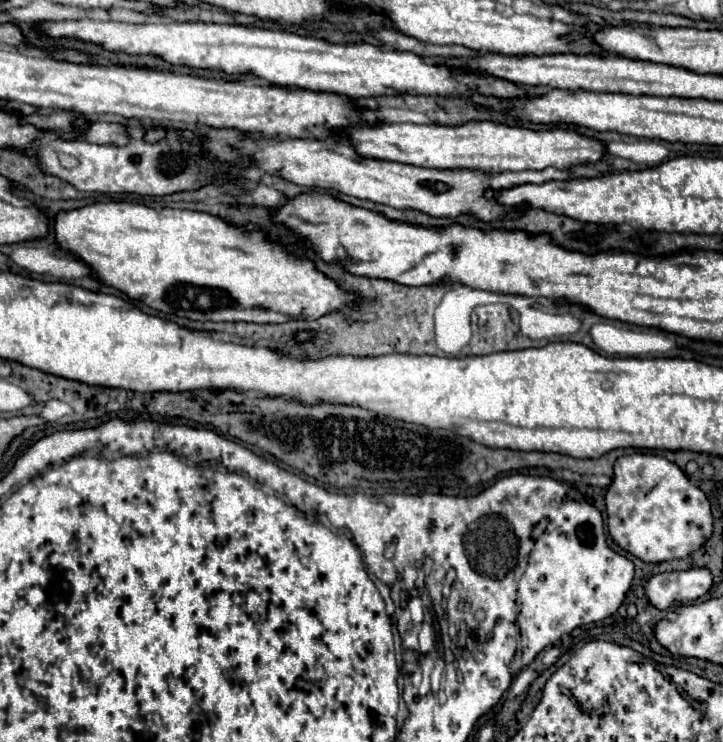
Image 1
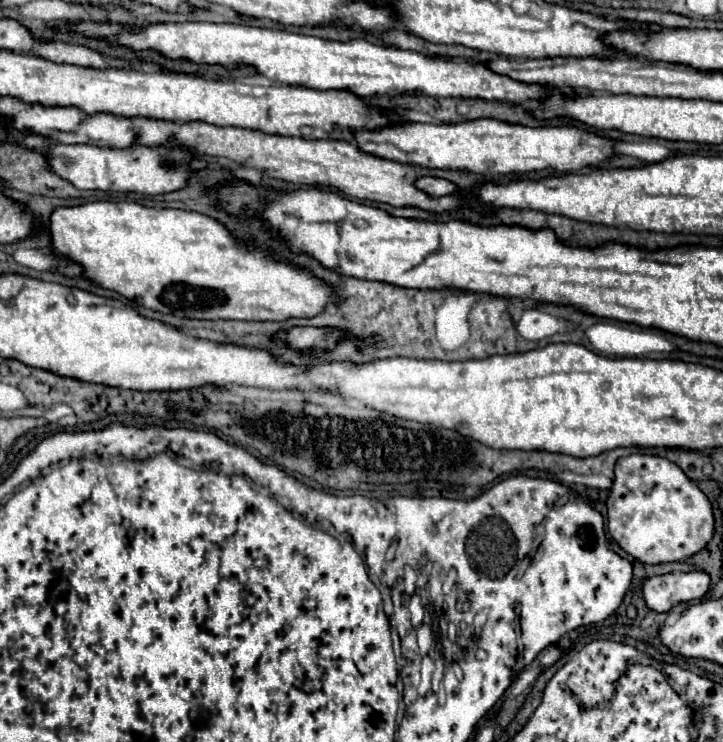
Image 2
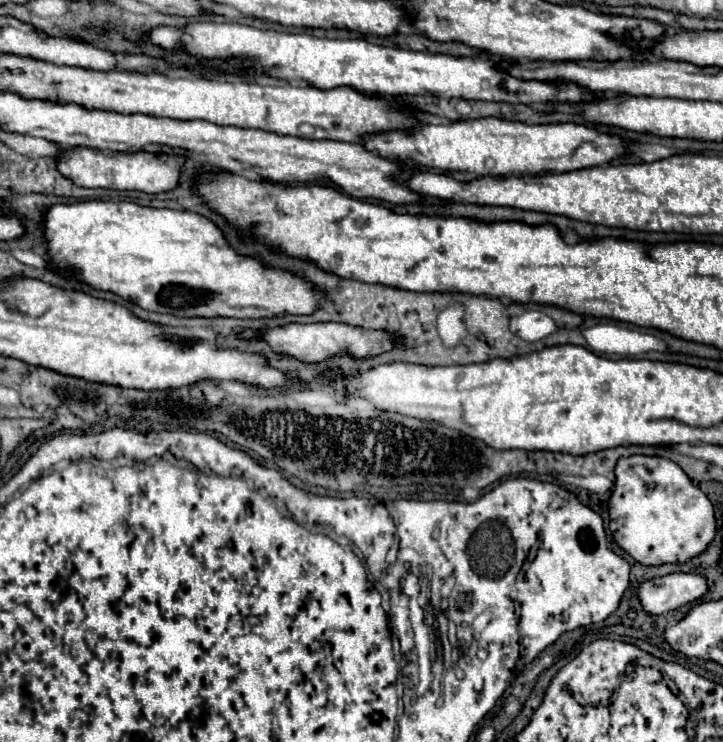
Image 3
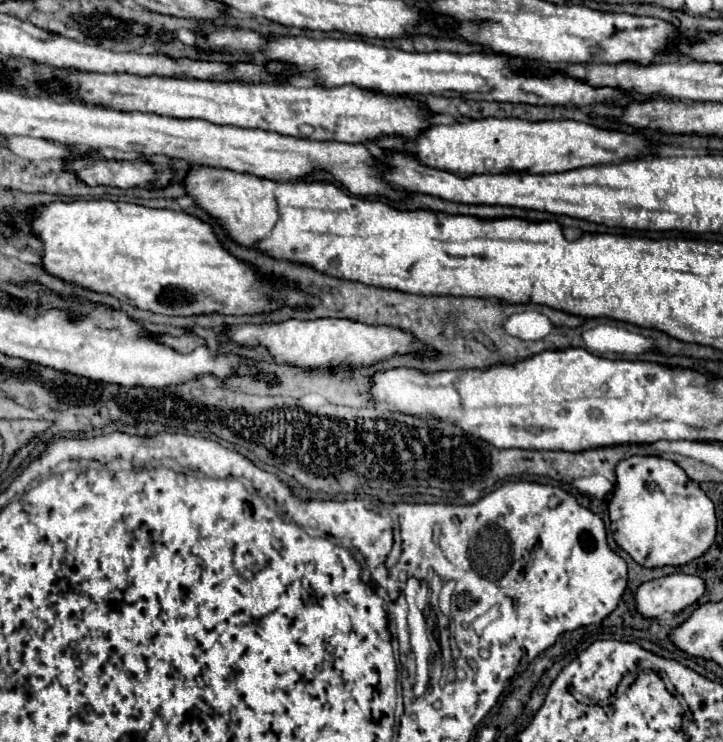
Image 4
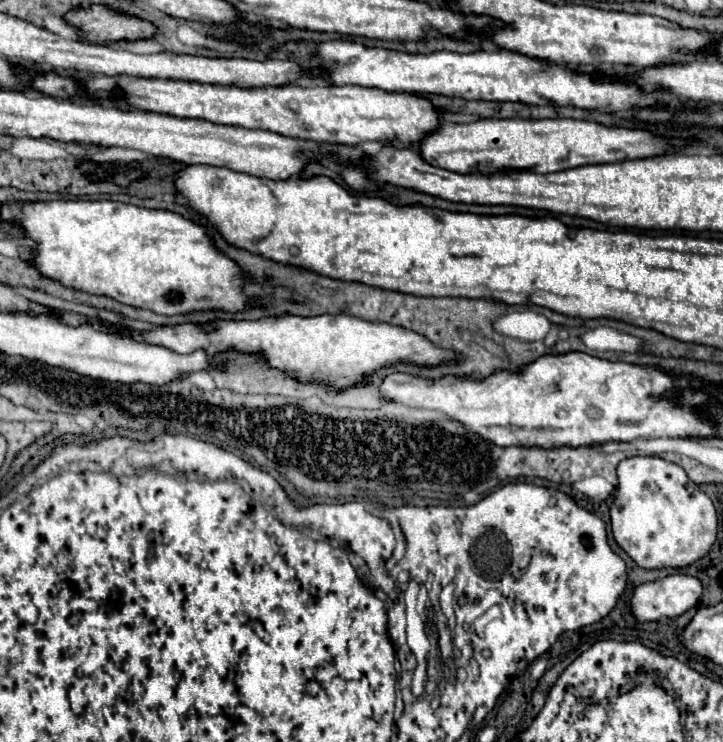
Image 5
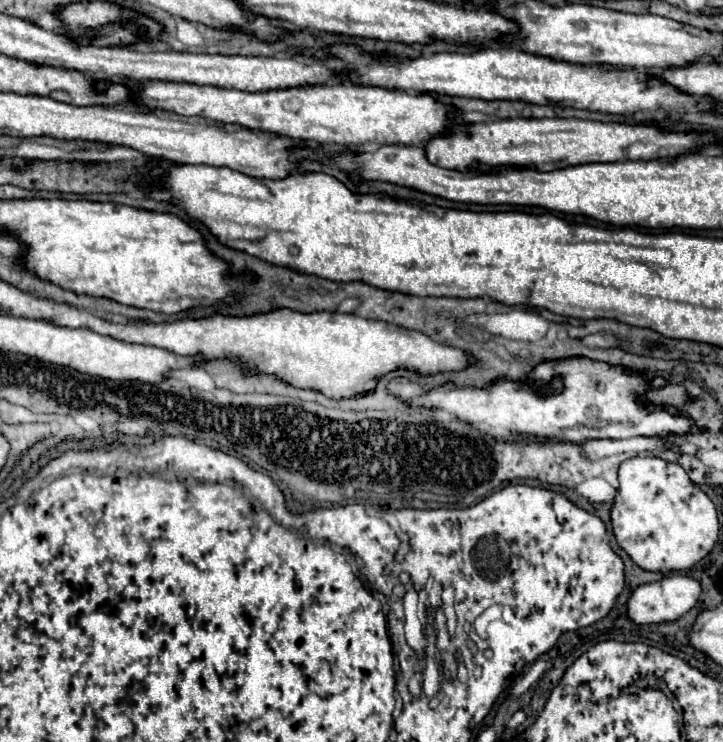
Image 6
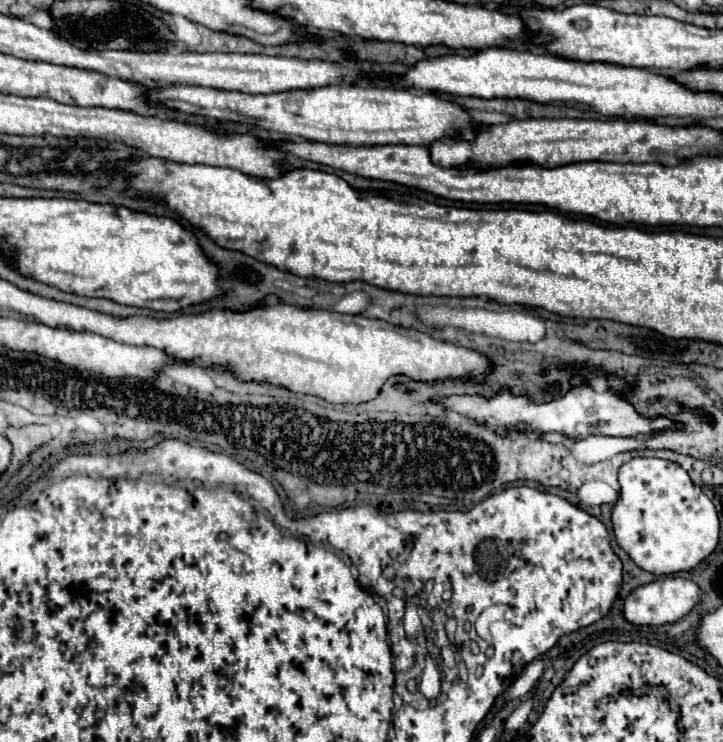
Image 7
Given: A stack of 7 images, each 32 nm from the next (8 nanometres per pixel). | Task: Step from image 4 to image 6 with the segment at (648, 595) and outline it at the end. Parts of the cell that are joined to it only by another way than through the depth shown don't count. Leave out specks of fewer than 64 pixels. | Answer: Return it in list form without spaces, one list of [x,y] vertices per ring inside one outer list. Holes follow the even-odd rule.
[[[666,576],[658,582],[650,582],[650,584],[642,584],[638,586],[632,596],[626,602],[626,614],[634,624],[662,624],[662,622],[672,622],[678,620],[680,616],[684,616],[690,608],[694,608],[694,604],[698,602],[702,588],[696,580],[688,578],[688,576]]]

